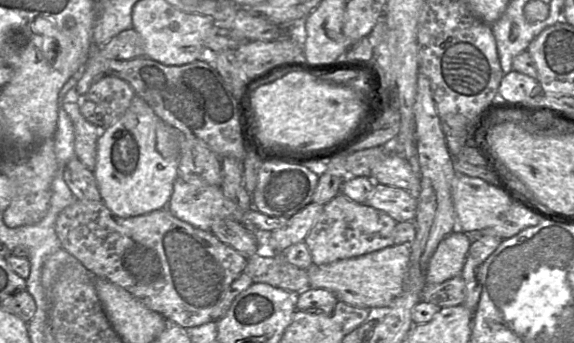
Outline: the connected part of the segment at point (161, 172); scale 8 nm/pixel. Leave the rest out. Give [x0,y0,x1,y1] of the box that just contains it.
[94,95,179,218]

